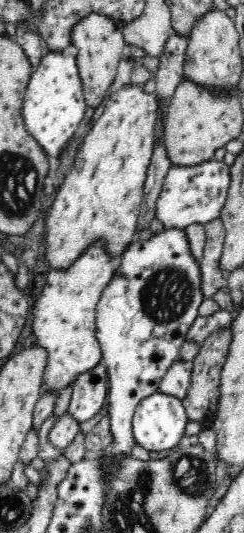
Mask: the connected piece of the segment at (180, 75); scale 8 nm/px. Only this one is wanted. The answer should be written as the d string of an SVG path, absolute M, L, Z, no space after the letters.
M173 30L163 55L159 56L161 63L155 74L155 96L158 96L160 108L164 106L164 99L168 104L170 103L177 85L184 80L184 59L187 46L188 38L177 35Z

